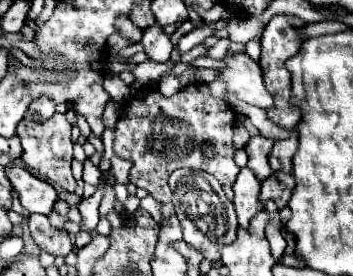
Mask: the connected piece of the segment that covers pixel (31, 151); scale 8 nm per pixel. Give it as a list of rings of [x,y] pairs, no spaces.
[[[54,115],[44,123],[32,123],[32,121],[22,121],[18,125],[18,137],[24,147],[22,161],[26,163],[24,167],[34,173],[36,177],[42,177],[44,181],[50,181],[64,191],[74,191],[76,189],[76,179],[72,177],[70,163],[72,163],[72,141],[70,141],[70,123],[66,121],[64,115]]]

